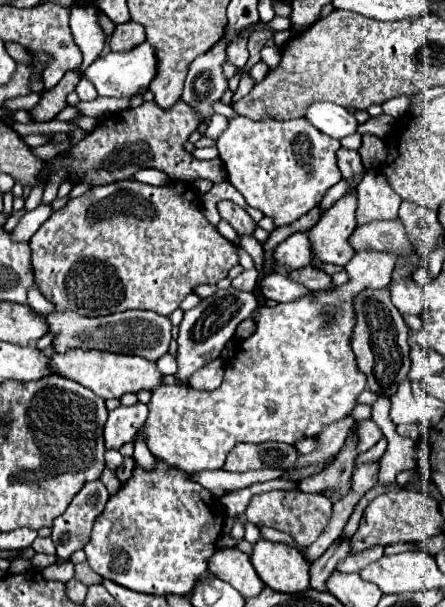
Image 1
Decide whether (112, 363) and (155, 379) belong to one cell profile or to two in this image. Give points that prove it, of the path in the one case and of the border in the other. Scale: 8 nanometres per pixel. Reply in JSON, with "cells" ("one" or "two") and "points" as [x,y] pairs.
{"cells":"one","points":[[141,376]]}

